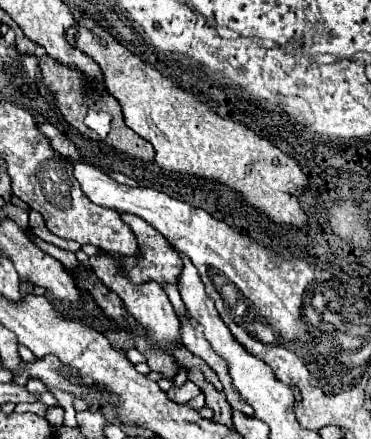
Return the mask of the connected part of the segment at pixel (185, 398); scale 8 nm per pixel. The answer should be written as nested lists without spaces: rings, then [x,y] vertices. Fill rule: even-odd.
[[[186,381],[180,387],[170,387],[168,395],[170,395],[172,401],[176,401],[180,405],[186,405],[190,399],[194,399],[198,395],[198,389],[196,389],[196,385],[192,381]]]

